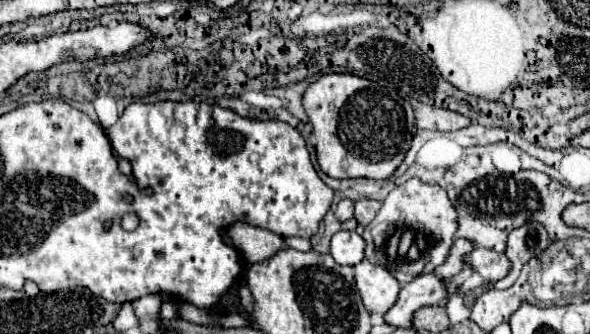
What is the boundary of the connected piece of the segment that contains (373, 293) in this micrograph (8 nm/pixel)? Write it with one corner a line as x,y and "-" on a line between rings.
362,260
354,266
354,278
356,288
362,296
362,304
370,314
386,314
392,308
392,304
398,298
400,284
386,268

